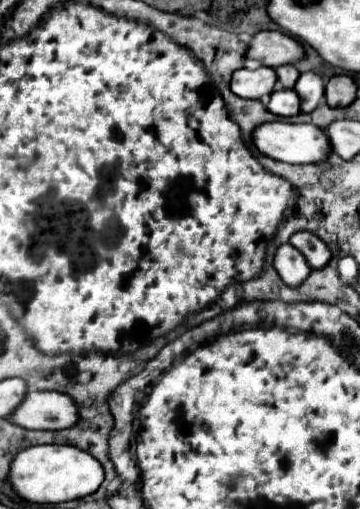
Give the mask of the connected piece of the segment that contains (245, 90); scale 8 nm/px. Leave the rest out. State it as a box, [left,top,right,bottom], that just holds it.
[231,67,277,99]

